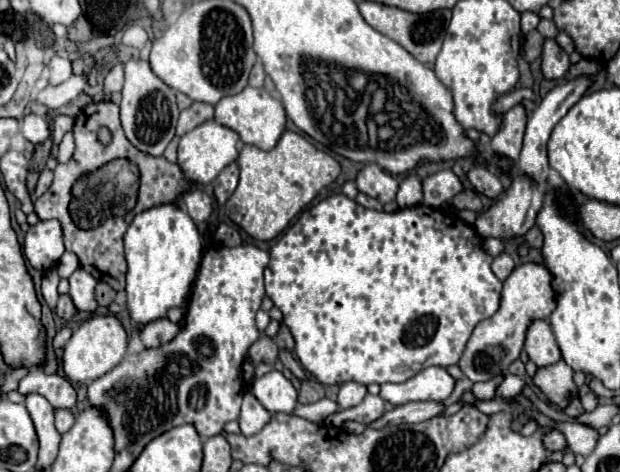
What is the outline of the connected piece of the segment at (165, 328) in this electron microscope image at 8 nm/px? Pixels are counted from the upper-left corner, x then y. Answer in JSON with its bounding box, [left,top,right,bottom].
[140,319,180,349]

